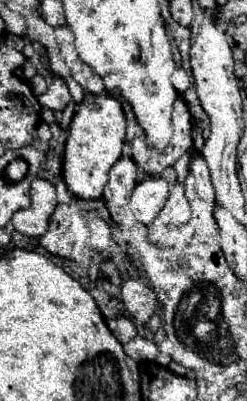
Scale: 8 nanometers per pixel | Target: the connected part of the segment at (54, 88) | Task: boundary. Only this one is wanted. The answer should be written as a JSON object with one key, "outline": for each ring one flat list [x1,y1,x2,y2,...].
{"outline":[[53,75,47,91,39,95,39,101,41,101,41,105,45,109,53,109,53,111,61,113,65,109,65,105,71,101,71,95,69,95,63,79,57,77,57,75]]}

